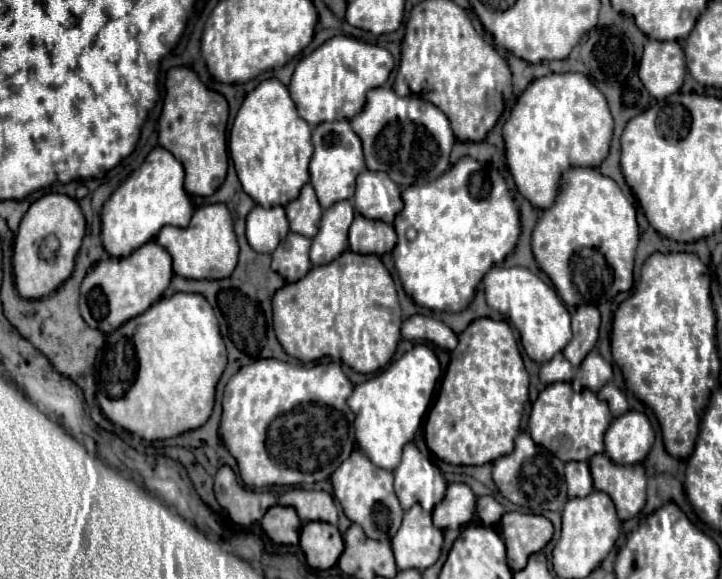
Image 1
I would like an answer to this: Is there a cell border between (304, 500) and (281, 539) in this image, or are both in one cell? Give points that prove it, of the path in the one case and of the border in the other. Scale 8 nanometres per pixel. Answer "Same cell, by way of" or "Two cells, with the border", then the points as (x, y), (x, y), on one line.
Two cells, with the border (277, 504), (281, 505), (282, 507), (292, 507), (292, 509), (295, 509), (303, 524)

